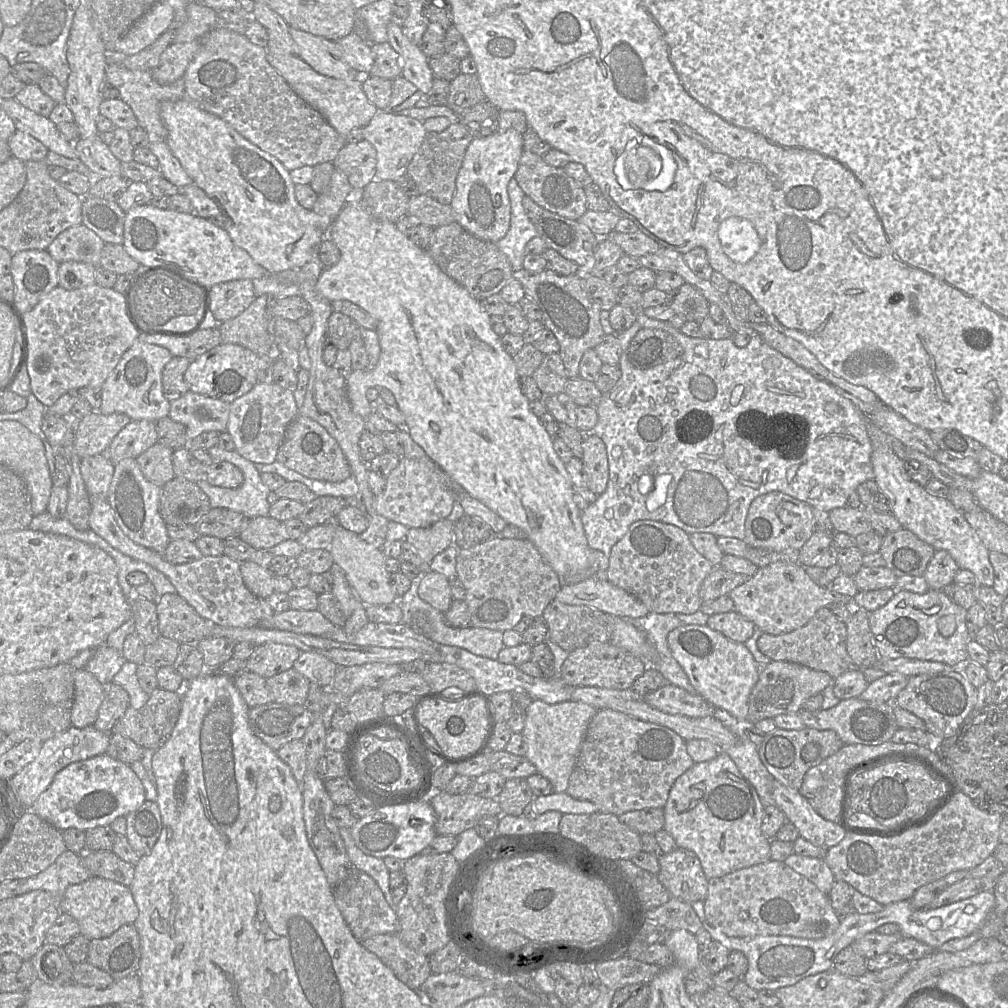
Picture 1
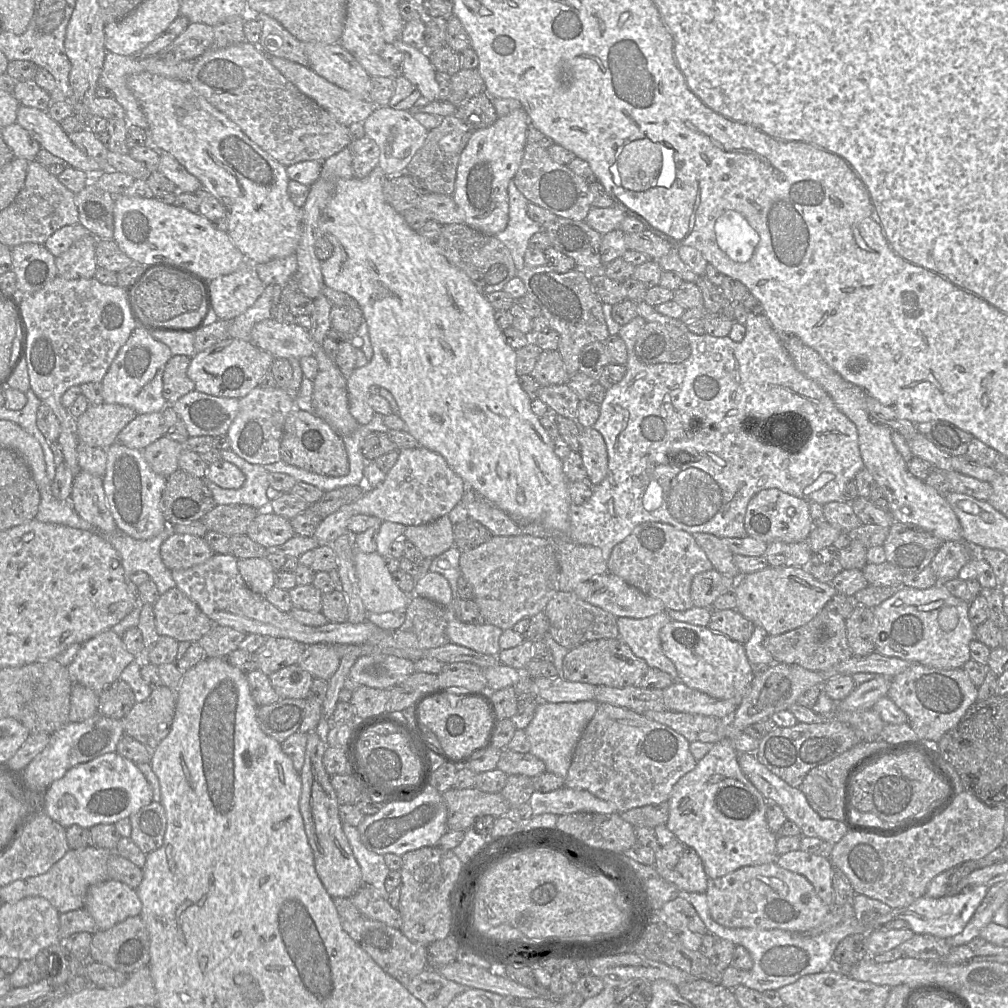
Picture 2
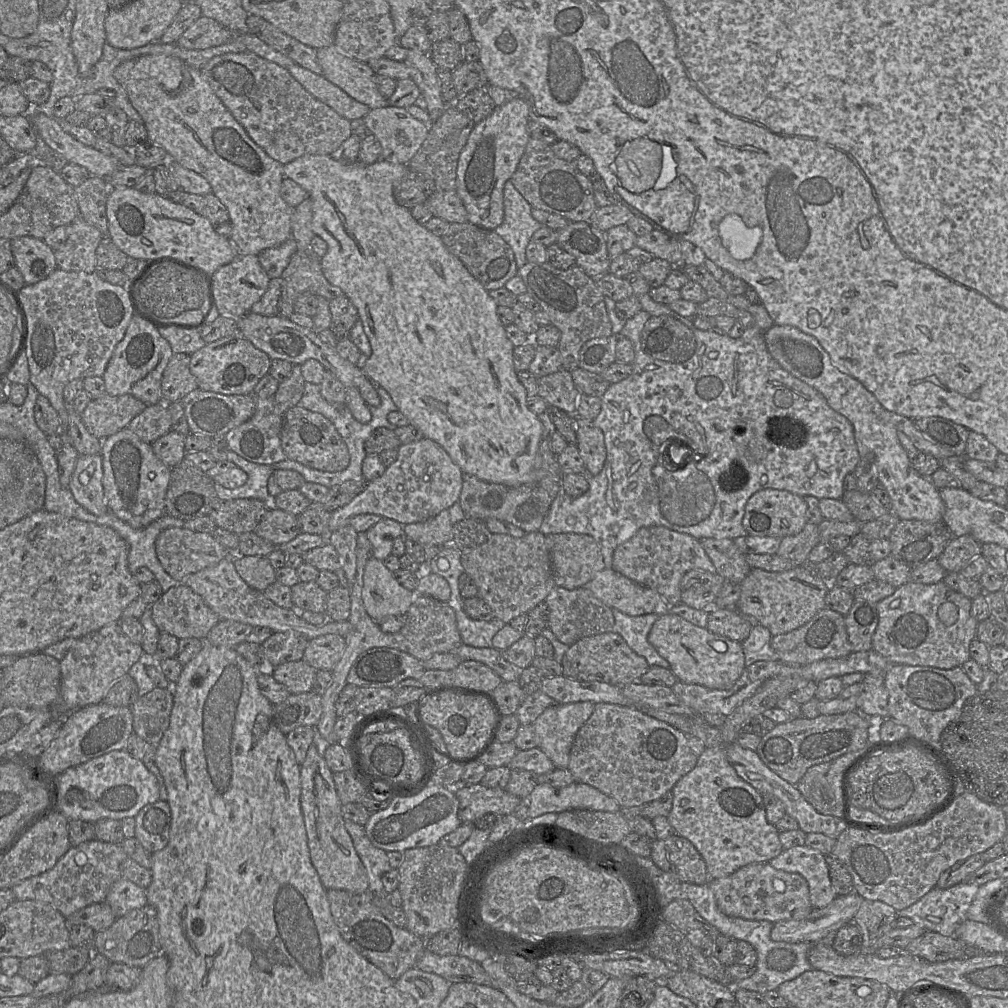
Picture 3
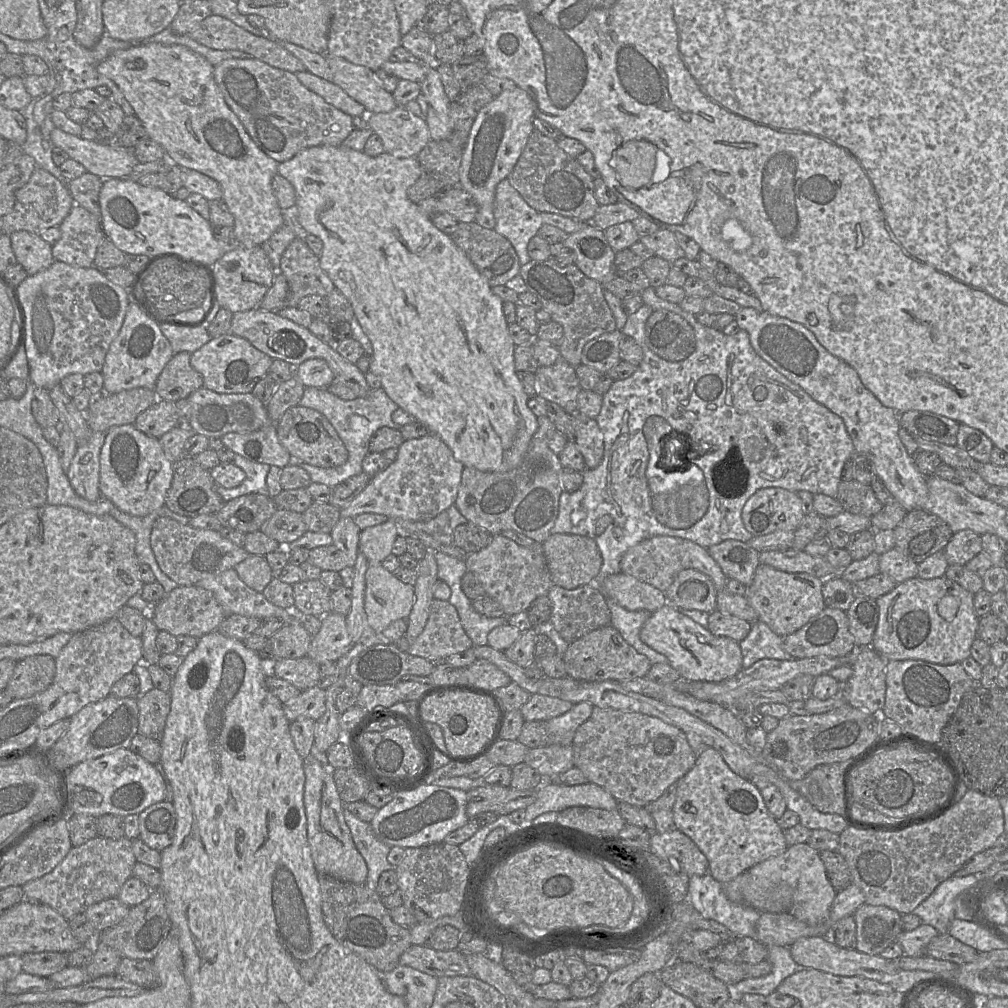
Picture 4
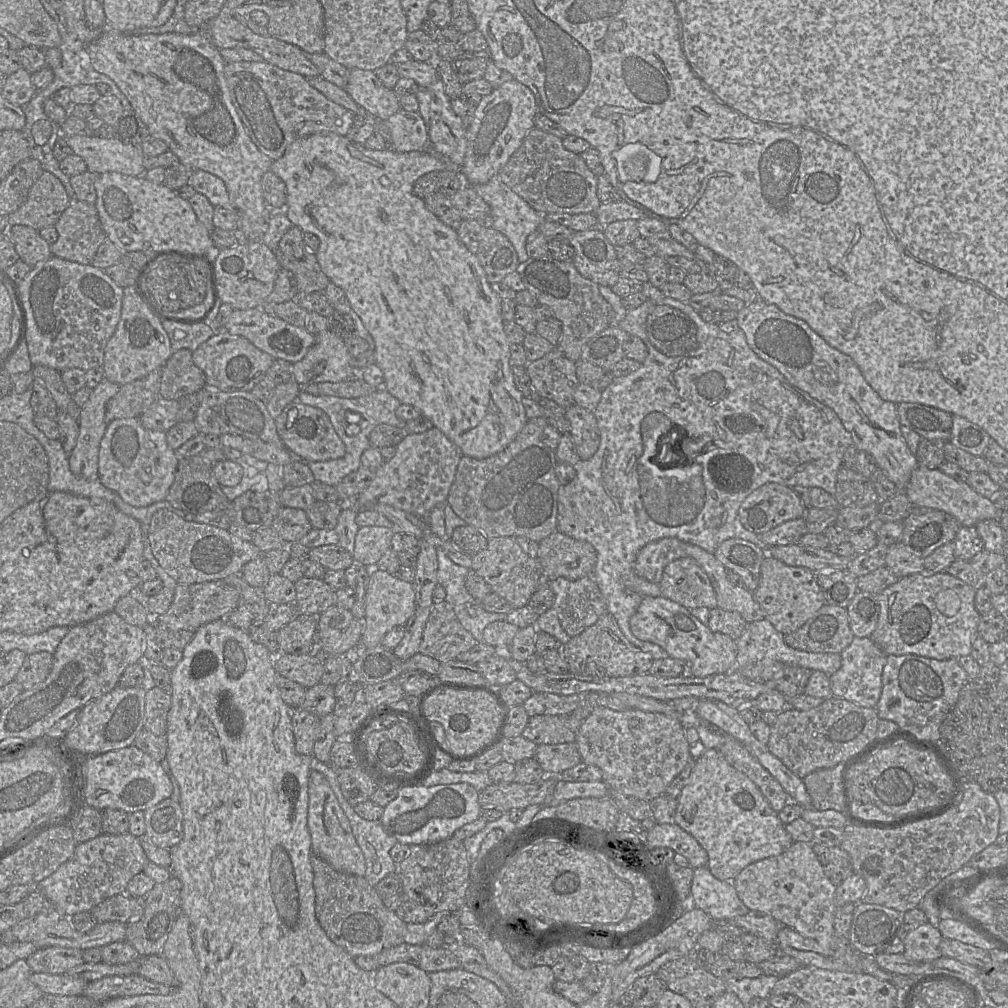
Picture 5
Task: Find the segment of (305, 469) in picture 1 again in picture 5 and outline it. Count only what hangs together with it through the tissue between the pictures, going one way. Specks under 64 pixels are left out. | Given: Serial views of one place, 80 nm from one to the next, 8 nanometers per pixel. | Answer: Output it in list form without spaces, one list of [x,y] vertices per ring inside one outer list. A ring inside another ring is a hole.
[[[295,401],[285,407],[275,422],[286,449],[306,463],[335,460],[342,458],[346,453],[345,444],[336,433],[329,417],[319,408]]]

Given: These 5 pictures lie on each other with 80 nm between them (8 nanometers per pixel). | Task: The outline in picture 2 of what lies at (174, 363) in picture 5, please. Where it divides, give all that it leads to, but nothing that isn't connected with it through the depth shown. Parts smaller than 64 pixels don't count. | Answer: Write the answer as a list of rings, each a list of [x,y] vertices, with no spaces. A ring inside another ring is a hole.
[[[184,355],[172,356],[164,367],[162,396],[172,405],[178,399],[195,390],[194,383],[187,375],[191,358]]]

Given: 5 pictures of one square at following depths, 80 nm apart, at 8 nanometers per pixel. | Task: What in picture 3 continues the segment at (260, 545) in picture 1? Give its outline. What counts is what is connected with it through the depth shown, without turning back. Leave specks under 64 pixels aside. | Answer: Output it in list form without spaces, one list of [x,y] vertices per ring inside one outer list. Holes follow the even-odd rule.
[[[270,506],[254,533],[278,547],[296,538],[302,530],[298,516]]]

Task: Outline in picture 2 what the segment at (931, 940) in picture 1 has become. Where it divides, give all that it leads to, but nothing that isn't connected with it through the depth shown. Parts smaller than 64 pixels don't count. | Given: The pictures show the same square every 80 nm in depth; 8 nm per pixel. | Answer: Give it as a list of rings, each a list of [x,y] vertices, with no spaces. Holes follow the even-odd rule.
[[[977,886],[967,892],[962,892],[957,895],[946,895],[940,898],[932,898],[924,894],[916,899],[916,907],[912,911],[909,911],[910,914],[897,915],[895,919],[907,921],[909,928],[915,934],[932,934],[940,938],[951,938],[963,931],[976,909],[982,903],[987,892],[987,887]]]

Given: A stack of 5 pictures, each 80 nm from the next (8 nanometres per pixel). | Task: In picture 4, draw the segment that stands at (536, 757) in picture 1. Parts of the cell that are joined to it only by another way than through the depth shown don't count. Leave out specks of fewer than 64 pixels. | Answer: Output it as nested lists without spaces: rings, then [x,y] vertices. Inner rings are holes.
[[[579,702],[563,715],[546,721],[548,744],[571,746],[576,730],[591,716],[593,707],[589,702]]]

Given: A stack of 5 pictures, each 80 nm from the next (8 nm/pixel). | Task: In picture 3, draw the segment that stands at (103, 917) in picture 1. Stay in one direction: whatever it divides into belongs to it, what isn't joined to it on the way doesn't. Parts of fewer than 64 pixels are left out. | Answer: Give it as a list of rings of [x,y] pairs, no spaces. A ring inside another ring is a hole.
[[[121,878],[111,886],[104,902],[112,908],[116,917],[120,918],[131,910],[147,905],[148,899],[145,888]]]

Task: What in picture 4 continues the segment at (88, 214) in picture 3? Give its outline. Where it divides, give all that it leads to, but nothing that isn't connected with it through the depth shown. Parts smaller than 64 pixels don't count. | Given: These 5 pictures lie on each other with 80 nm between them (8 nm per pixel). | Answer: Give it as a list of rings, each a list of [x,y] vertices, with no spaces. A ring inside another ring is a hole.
[[[85,172],[80,177],[68,181],[68,190],[75,202],[79,206],[88,210],[101,222],[101,209],[99,194],[104,179]]]

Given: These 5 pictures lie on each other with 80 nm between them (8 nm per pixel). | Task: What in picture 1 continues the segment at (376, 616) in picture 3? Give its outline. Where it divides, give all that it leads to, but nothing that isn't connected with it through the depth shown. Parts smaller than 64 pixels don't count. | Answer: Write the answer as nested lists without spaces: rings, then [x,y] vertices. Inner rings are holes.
[[[336,524],[329,551],[335,565],[338,565],[345,573],[346,579],[364,605],[383,605],[398,600],[390,585],[390,573],[386,570],[382,549],[365,542],[359,535],[344,529]]]

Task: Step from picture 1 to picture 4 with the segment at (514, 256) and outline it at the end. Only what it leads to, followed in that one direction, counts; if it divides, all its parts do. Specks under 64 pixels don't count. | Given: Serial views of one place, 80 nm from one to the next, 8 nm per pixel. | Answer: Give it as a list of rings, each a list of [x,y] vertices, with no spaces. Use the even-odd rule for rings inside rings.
[[[507,178],[495,190],[494,218],[497,233],[506,237],[514,247],[521,265],[531,260],[527,246],[543,225],[540,213],[532,208]]]

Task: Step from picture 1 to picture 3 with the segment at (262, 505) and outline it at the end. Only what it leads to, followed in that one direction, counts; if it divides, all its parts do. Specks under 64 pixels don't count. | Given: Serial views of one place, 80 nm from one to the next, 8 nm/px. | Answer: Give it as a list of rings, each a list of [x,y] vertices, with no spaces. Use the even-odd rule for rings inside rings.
[[[228,450],[227,461],[246,472],[247,481],[244,485],[235,489],[227,489],[214,483],[215,492],[221,501],[254,498],[265,503],[270,503],[267,484],[268,478],[274,473],[272,465],[250,462],[230,450]]]

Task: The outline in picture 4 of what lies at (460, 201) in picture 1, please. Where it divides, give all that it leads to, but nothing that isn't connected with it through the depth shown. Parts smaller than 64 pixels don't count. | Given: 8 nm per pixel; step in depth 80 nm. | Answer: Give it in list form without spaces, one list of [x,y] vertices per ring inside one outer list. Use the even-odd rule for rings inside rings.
[[[522,88],[505,90],[495,96],[476,115],[463,150],[459,186],[467,191],[478,206],[475,222],[484,228],[495,227],[494,198],[497,184],[508,177],[534,130],[534,104]]]

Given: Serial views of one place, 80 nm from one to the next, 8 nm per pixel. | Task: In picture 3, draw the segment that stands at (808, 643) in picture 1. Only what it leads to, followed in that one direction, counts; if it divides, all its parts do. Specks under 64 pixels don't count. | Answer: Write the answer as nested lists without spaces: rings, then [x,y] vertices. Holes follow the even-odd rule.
[[[826,608],[800,628],[786,634],[773,636],[771,646],[777,653],[779,661],[796,665],[807,665],[824,659],[845,657],[853,652],[846,630],[845,616]]]

